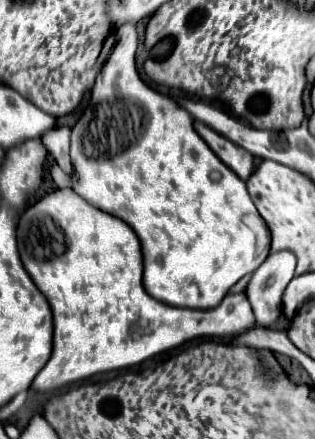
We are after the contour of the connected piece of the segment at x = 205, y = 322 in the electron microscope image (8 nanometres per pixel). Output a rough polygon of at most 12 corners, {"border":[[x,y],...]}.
{"border":[[71,189],[25,209],[57,391],[195,337],[255,329],[245,293],[177,309],[141,245]]}

